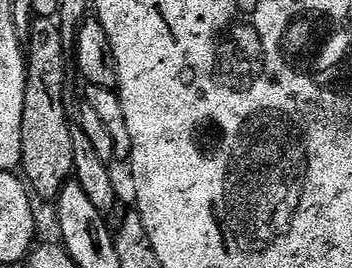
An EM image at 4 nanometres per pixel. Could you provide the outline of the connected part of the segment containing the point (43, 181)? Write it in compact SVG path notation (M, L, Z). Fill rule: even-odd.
M47 16L36 17L27 37L25 65L27 90L23 98L23 158L20 171L28 187L42 201L48 202L56 201L65 184L71 180L75 162L75 154L71 154L71 130L69 129L71 117L65 113L65 52L67 52L67 45L63 42L60 23Z

